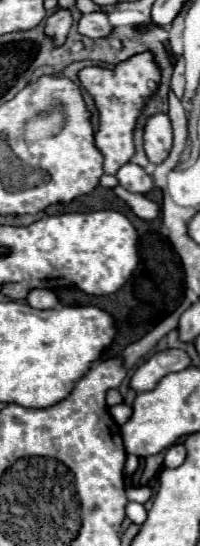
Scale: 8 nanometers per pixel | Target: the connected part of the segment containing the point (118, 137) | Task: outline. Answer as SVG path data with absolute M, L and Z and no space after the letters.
M143 51L117 63L115 67L91 65L91 67L83 67L77 75L81 87L93 97L99 113L99 129L95 131L93 139L95 139L95 147L101 151L105 159L103 169L107 175L117 175L117 169L129 163L135 153L133 131L143 107L159 89L161 67L157 65L155 55L151 51Z

